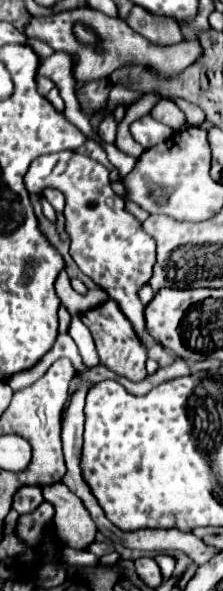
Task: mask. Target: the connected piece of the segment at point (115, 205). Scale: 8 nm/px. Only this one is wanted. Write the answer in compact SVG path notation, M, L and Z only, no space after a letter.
M76 151L48 154L35 160L42 162L30 164L30 170L24 178L28 192L40 194L50 186L64 194L66 230L72 238L70 254L74 262L86 276L106 290L112 300L118 302L124 316L132 322L138 338L144 340L144 306L138 298L138 288L152 276L152 266L156 260L154 240L140 228L140 222L124 210L124 200L118 198L118 194L110 188L106 166Z

